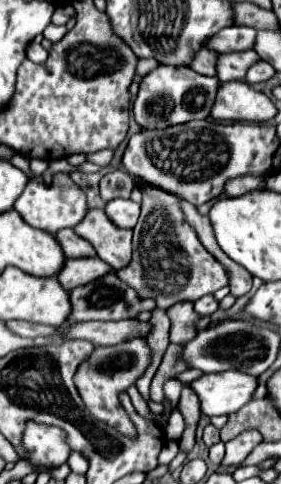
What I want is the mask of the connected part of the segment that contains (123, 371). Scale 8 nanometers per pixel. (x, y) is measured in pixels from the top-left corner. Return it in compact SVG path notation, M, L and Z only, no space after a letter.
M134 337L134 339L128 339L128 341L112 345L112 347L104 347L104 345L94 347L90 357L76 369L76 375L74 375L76 389L78 389L86 409L90 411L90 415L94 419L106 423L108 427L116 429L124 437L134 439L136 427L130 421L124 407L120 405L118 395L122 391L126 391L130 385L134 385L144 375L150 361L152 361L152 349L150 349L146 337Z

